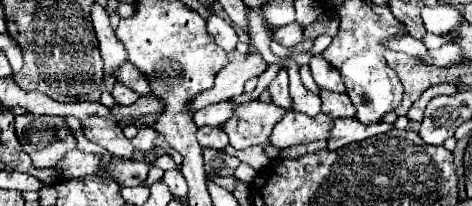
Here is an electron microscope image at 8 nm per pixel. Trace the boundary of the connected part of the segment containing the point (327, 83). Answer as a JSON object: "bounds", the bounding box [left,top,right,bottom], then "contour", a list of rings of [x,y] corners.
{"bounds":[309,55,345,93],"contour":[[[321,55],[311,57],[309,67],[311,67],[311,75],[313,75],[315,83],[319,85],[319,89],[345,93],[345,85],[343,85],[343,81],[341,81],[341,75],[339,75],[337,69],[333,69],[333,65],[329,65]]]}

